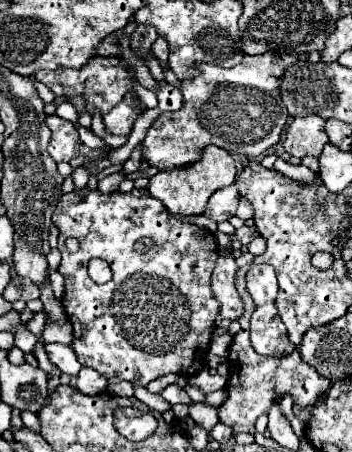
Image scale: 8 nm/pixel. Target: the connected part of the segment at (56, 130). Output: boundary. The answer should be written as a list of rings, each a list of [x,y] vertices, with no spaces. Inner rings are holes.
[[[57,114],[47,116],[47,126],[51,130],[51,142],[49,142],[49,154],[55,162],[63,162],[63,160],[71,160],[75,156],[75,152],[81,146],[79,134],[77,134],[77,126],[69,120],[59,118]]]

